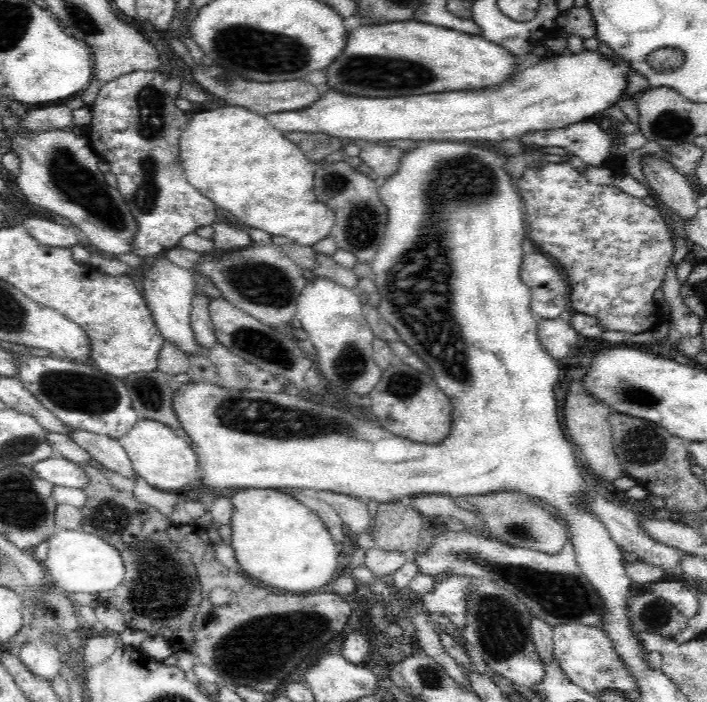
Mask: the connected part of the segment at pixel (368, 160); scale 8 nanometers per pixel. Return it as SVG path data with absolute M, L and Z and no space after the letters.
M364 139L352 142L360 147L361 151L358 156L361 158L361 162L373 168L381 181L390 178L392 174L396 173L400 158L406 154L404 149L396 146L374 145Z

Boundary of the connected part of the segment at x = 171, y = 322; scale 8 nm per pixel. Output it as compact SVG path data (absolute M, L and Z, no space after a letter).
M161 257L146 272L142 278L144 297L150 308L155 325L165 341L170 342L184 355L202 354L201 346L191 328L192 297L194 292L193 274L190 271L174 265L168 258Z

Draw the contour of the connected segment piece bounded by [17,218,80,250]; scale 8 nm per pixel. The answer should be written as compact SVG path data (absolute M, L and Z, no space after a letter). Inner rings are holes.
M22 218L17 222L24 225L34 240L39 244L49 245L52 248L68 248L78 245L80 238L78 230L73 226L61 226L52 220L42 220L42 218Z

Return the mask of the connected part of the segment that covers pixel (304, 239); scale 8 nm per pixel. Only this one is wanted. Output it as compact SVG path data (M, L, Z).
M227 105L196 113L180 135L179 157L189 183L218 210L235 216L246 228L252 227L267 232L272 238L282 237L300 246L311 247L326 239L334 227L333 210L313 194L315 163L257 112Z

